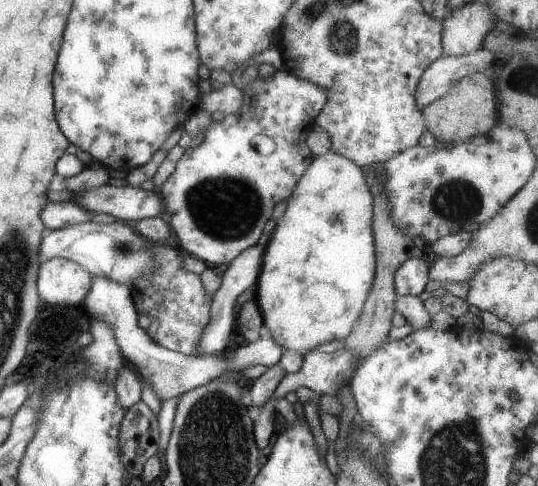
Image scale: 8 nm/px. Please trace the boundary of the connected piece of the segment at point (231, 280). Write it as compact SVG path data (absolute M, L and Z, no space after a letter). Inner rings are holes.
M254 243L252 246L246 247L236 258L233 258L222 267L220 271L221 283L211 296L209 321L199 338L196 355L222 354L226 350L228 336L230 336L230 330L232 330L232 308L236 304L236 297L240 296L245 290L252 288L257 280L264 247L264 245Z

